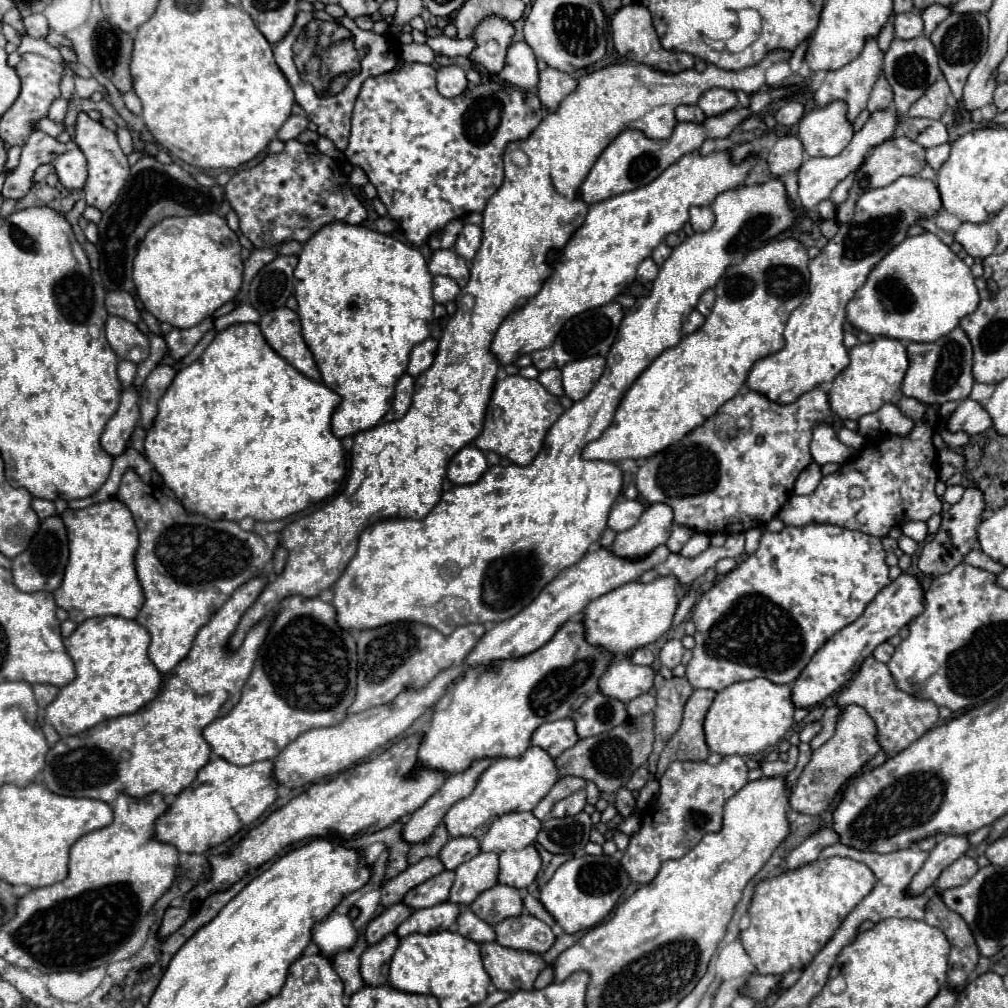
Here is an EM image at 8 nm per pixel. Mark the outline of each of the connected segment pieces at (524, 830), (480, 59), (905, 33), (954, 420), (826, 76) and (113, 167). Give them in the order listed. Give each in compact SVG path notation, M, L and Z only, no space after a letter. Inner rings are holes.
M507 813L499 817L481 837L481 851L503 853L509 847L523 849L535 843L539 829L541 821L533 813Z
M489 15L471 33L475 39L475 49L469 53L473 65L483 65L491 75L497 75L505 65L507 47L513 43L515 27L509 19Z
M915 11L895 15L893 25L895 25L895 37L897 39L915 39L923 33L923 19Z
M971 399L961 401L961 405L951 413L947 421L947 429L951 433L965 431L967 435L977 435L989 427L991 427L989 413L977 401L971 401Z
M867 39L867 45L863 49L863 53L847 63L845 67L837 69L837 71L818 71L811 74L813 81L813 101L815 107L825 107L833 101L845 101L847 103L847 121L855 121L855 117L867 107L867 97L871 93L871 87L875 83L875 77L879 75L879 69L883 65L883 53L877 47L875 39Z
M79 113L75 131L77 131L75 143L79 145L79 149L83 151L83 155L87 157L87 163L89 163L89 177L83 187L85 195L87 195L87 205L97 207L99 211L107 211L109 205L119 195L119 189L123 189L123 185L127 181L127 173L129 173L127 157L123 155L123 151L117 143L117 135L113 131L107 131L99 121L91 121L87 117L87 113Z

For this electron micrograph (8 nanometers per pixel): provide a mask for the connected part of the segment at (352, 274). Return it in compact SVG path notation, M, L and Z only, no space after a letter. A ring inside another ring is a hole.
M335 221L331 225L325 225L323 229L319 229L319 233L315 233L305 245L303 245L303 251L299 255L299 263L295 267L295 299L299 303L299 317L301 317L301 327L303 327L303 337L309 345L309 349L313 351L313 357L319 365L319 371L321 371L321 377L323 377L323 383L333 389L337 395L341 395L341 405L335 409L333 413L333 435L343 439L343 437L351 437L351 435L357 435L359 431L367 431L371 427L375 427L379 423L379 419L391 409L391 401L393 401L393 391L395 391L395 383L399 381L399 377L407 371L407 363L409 363L409 353L411 349L425 341L429 337L429 319L433 319L433 295L431 295L431 289L433 289L433 277L427 269L427 263L425 263L425 257L411 245L405 245L401 243L399 239L391 237L391 235L381 235L373 229L367 229L367 227L361 227L361 225L349 225L349 223L343 223L343 221Z

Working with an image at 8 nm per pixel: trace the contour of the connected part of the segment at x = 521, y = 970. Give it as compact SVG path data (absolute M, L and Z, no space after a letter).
M481 943L481 957L493 985L507 993L531 991L533 981L545 967L541 955L507 949L499 943Z

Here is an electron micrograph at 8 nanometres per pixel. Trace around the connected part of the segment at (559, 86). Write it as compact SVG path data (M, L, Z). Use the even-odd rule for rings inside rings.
M547 67L545 71L539 73L539 85L537 85L537 95L547 113L557 111L559 103L577 89L577 79L571 77L569 73L563 73L559 69Z

